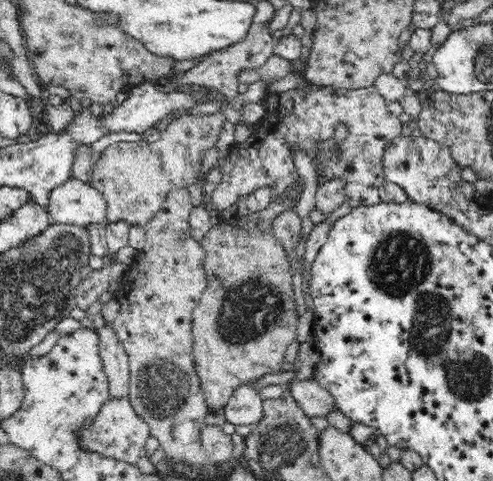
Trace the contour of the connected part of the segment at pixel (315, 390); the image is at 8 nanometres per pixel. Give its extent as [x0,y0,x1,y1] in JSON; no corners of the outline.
[290,379,337,418]

